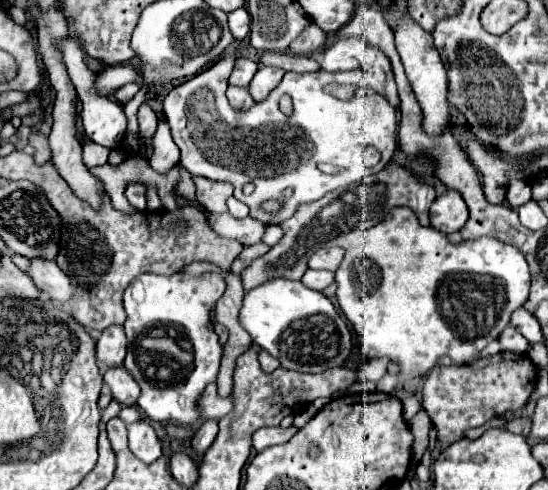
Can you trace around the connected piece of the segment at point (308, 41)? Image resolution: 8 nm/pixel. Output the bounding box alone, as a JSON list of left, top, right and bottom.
[290,24,326,56]

